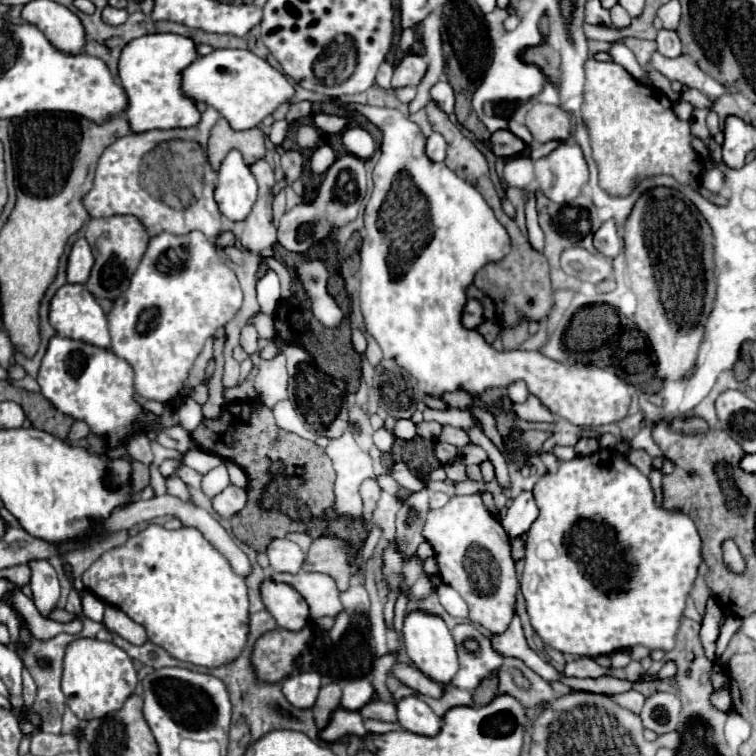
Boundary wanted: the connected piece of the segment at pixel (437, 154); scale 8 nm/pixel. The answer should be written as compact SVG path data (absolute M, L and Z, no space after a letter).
M433 133L427 139L427 157L431 161L443 161L445 159L445 139L439 133Z

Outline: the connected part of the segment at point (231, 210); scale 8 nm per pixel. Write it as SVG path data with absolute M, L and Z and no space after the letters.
M229 151L219 169L215 201L219 211L231 221L241 221L249 215L257 199L257 181L243 161L239 151Z

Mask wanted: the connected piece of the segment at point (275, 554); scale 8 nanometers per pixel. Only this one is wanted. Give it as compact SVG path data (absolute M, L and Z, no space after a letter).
M273 539L267 547L267 557L277 573L297 573L305 561L305 553L289 539Z

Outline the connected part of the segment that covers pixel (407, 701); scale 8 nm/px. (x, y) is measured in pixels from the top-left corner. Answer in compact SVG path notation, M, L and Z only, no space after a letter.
M415 695L403 697L397 701L397 721L403 729L419 735L433 737L441 727L441 717L433 713L433 709Z

